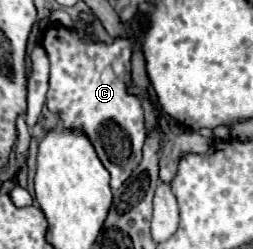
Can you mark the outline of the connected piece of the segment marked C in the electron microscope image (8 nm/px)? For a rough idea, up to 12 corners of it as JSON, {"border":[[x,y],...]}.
{"border":[[51,22],[47,108],[91,140],[111,188],[141,162],[135,38]]}

